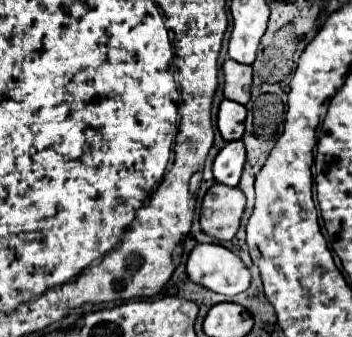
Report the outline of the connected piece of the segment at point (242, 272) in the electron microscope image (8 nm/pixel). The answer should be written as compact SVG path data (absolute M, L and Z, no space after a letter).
M197 244L187 260L187 276L191 282L225 296L245 292L251 282L241 258L221 244Z

